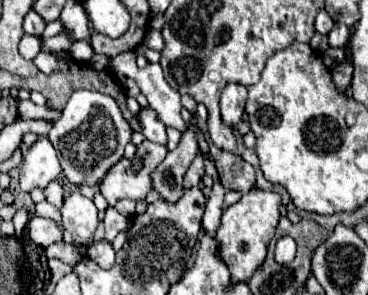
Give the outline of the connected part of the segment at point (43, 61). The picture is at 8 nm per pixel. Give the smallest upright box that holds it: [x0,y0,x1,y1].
[33,52,65,74]

